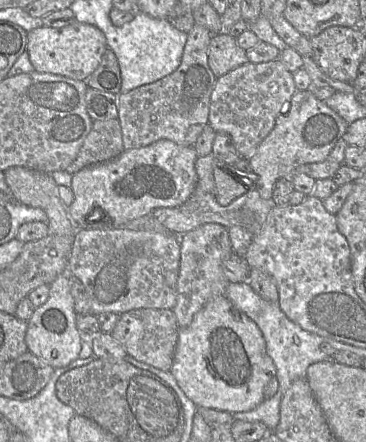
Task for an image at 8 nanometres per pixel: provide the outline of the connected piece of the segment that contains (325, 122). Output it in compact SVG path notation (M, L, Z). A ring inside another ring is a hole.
M297 90L289 104L277 117L272 131L259 144L249 164L258 179L254 189L261 198L271 201L273 186L282 177L291 177L304 164L322 162L337 141L344 135L348 124L325 101L315 97L311 90Z

